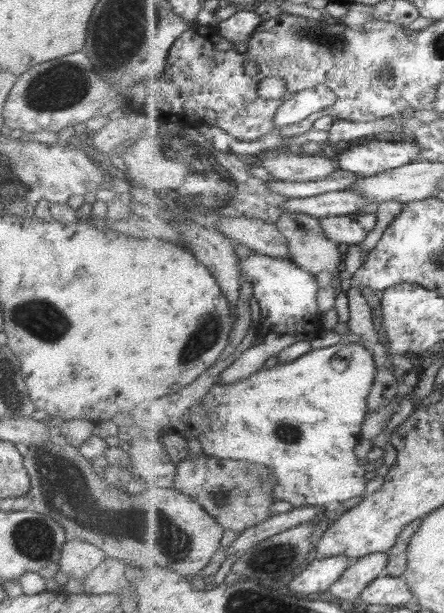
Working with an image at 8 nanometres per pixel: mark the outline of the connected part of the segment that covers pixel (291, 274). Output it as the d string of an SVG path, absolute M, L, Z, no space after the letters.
M254 252L240 261L242 278L253 284L254 296L260 306L260 322L264 338L260 345L254 345L243 352L219 376L220 385L232 385L264 369L266 362L278 358L288 347L318 338L323 331L320 324L321 312L318 310L318 290L320 284L315 274L300 268L299 265L285 258L264 256Z

